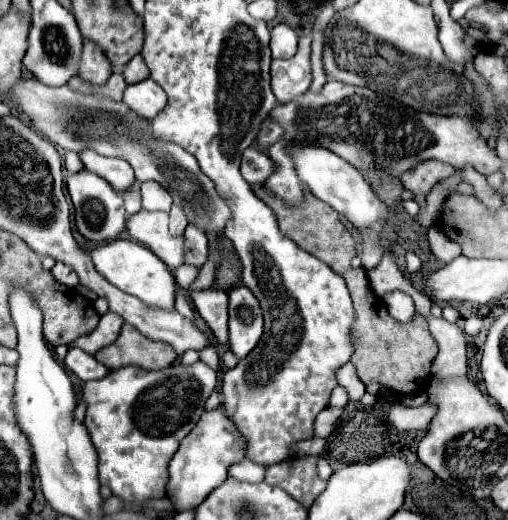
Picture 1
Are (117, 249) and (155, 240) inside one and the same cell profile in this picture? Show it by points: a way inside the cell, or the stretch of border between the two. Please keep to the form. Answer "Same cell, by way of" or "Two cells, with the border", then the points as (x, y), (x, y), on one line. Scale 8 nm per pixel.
Two cells, with the border (131, 239), (155, 252), (156, 256), (159, 256), (160, 260), (163, 260), (164, 264), (167, 264), (173, 270)

